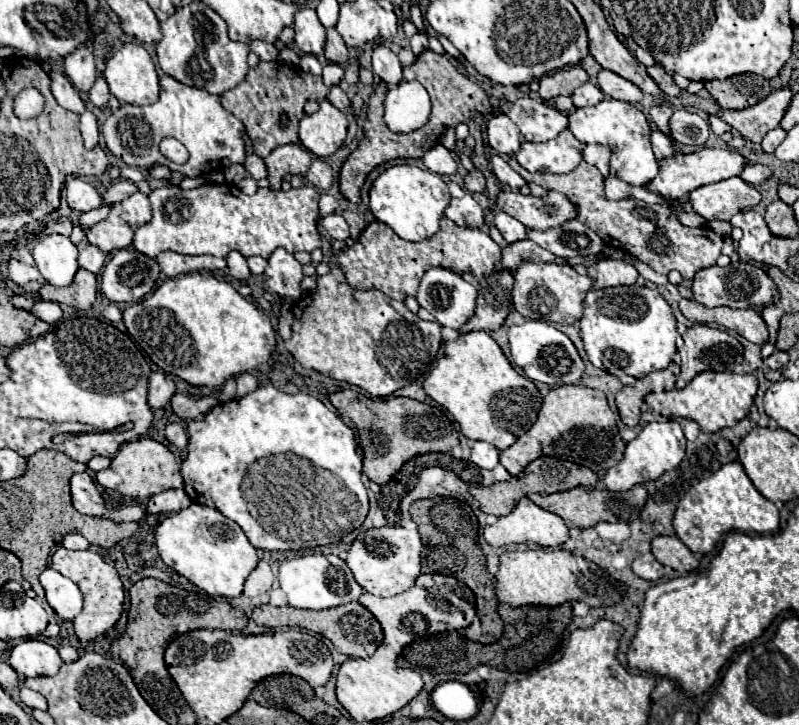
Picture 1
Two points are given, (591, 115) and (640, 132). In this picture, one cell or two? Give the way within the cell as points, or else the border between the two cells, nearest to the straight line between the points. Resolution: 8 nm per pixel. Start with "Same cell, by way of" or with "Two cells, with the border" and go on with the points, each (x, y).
Same cell, by way of (640, 131)

